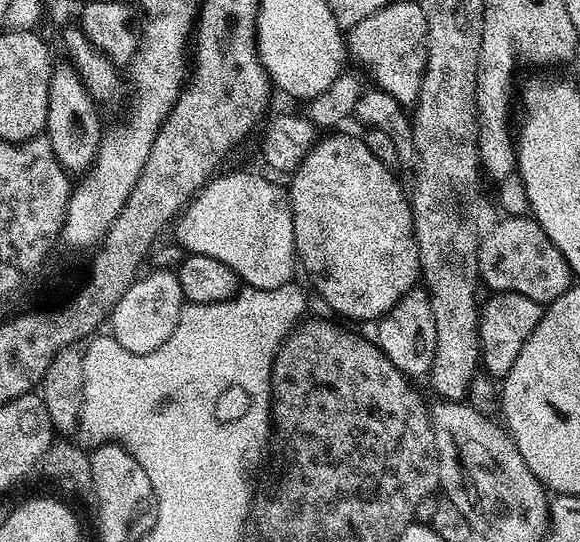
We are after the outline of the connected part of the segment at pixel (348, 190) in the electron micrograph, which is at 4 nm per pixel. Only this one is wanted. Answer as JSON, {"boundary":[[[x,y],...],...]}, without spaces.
{"boundary":[[[343,131],[324,136],[327,137],[324,141],[316,140],[303,162],[290,174],[295,252],[302,272],[304,269],[311,276],[316,291],[333,312],[351,321],[374,322],[385,316],[410,289],[416,288],[421,277],[411,202],[391,174],[394,172],[365,147],[362,136],[350,137],[339,132]]]}

